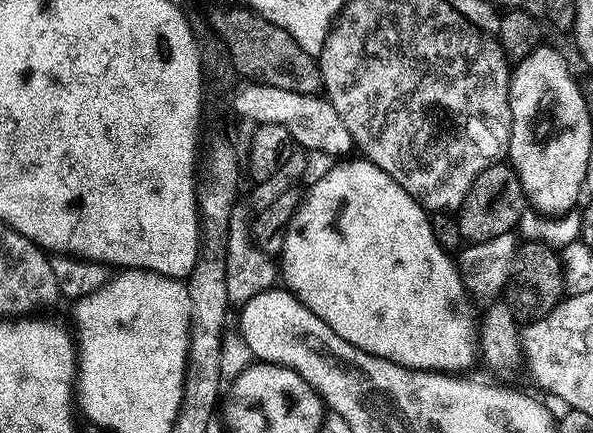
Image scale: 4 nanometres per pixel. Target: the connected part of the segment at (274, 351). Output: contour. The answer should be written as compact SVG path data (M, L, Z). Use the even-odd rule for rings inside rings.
M285 289L265 291L243 304L240 311L242 316L238 319L238 327L242 330L242 339L247 349L254 354L253 358L264 363L279 363L282 367L291 367L293 371L308 359L328 359L328 353L338 336L328 324L320 321L320 317L316 317L316 313L312 313L312 309L298 302L296 296Z

